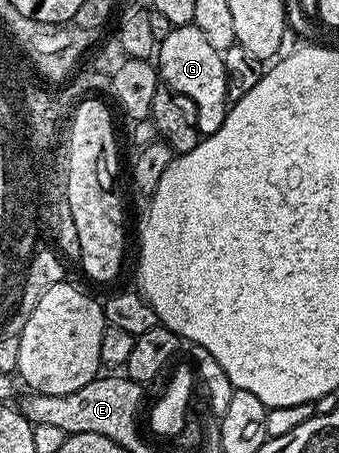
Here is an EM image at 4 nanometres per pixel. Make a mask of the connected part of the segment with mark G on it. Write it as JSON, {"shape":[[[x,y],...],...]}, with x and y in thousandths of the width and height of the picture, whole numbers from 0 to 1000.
{"shape":[[[563,53],[519,55],[481,84],[457,108],[457,148],[472,183],[534,212],[575,225],[581,276],[596,302],[634,296],[658,278],[670,245],[670,170],[664,170],[664,128],[655,117],[617,99],[611,84]]]}

